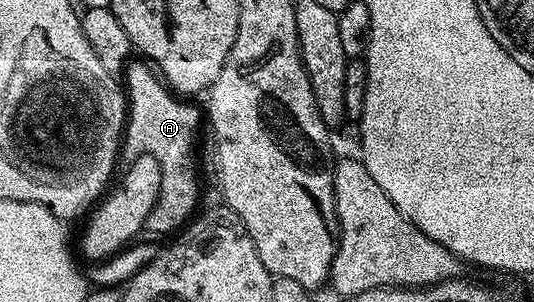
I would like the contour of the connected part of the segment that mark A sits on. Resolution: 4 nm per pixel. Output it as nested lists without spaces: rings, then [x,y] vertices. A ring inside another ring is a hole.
[[[131,61],[125,67],[125,78],[124,91],[128,99],[125,129],[138,130],[142,137],[141,153],[152,155],[156,164],[160,164],[160,196],[152,212],[148,212],[145,229],[154,234],[170,234],[180,229],[198,206],[198,158],[194,155],[194,145],[198,142],[198,110],[186,103],[189,101],[171,93],[165,81],[145,61]]]

